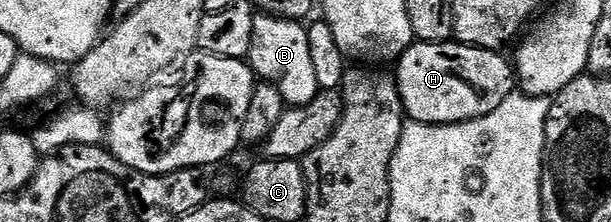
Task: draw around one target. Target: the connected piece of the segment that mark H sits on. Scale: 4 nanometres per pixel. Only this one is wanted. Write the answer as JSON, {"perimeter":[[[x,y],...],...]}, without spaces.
{"perimeter":[[[450,40],[447,42],[417,42],[402,53],[395,66],[397,90],[401,93],[401,104],[405,113],[414,122],[423,122],[426,127],[452,126],[470,122],[473,118],[482,118],[515,90],[515,66],[505,59],[504,53],[496,50],[484,50],[478,46],[466,46],[464,42]]]}

